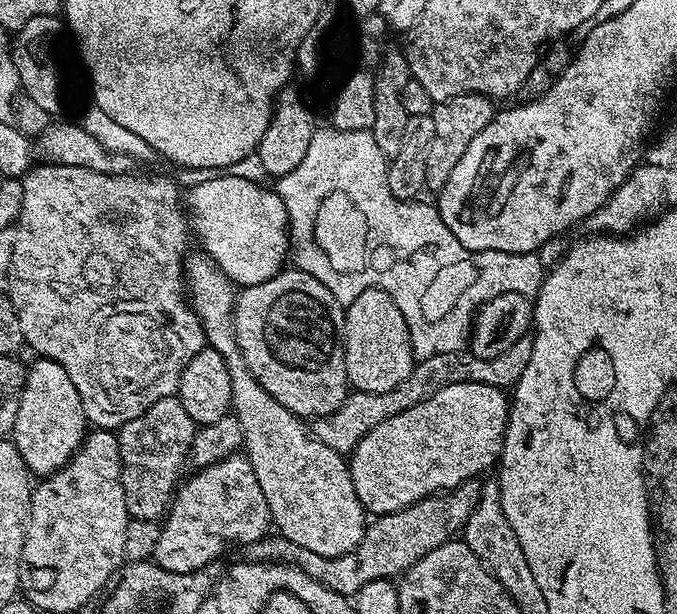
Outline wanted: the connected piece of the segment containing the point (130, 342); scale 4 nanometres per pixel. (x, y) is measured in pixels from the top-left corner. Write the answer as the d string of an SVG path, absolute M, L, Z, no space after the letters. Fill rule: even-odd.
M37 163L29 168L23 177L24 193L12 236L12 257L8 267L6 295L12 300L14 310L18 314L18 322L24 326L24 343L29 349L34 348L39 357L54 360L66 370L66 374L69 375L82 400L87 423L98 430L119 429L130 418L136 418L144 413L154 402L175 395L179 391L182 370L186 368L186 364L180 364L180 356L184 356L184 348L180 348L180 340L176 340L176 336L172 336L172 332L164 328L164 316L160 316L160 308L152 304L152 300L157 300L159 304L178 306L186 300L184 261L189 251L190 224L186 219L185 209L182 207L182 192L180 196L175 182L168 176L134 175L108 175L82 169L78 165ZM55 288L57 294L64 297L54 297L52 312L48 312L48 292L54 291Z

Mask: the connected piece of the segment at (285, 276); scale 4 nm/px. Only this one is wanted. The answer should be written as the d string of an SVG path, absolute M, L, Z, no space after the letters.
M281 270L260 285L239 289L232 311L236 341L250 374L254 374L266 394L301 418L329 416L338 411L340 404L350 395L344 361L345 309L318 279L303 271L291 271Z

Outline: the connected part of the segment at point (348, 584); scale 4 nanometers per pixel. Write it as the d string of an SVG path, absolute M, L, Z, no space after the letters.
M471 483L461 484L458 488L427 496L400 512L390 512L387 516L376 516L365 527L364 537L354 550L341 556L323 556L314 554L314 550L306 550L282 535L272 534L263 540L250 545L251 559L256 562L283 562L295 564L314 582L322 582L330 590L352 598L366 582L399 578L414 562L418 562L430 550L442 546L453 538L459 537L464 531L470 514L474 514L474 506L478 506L482 495L479 487Z

